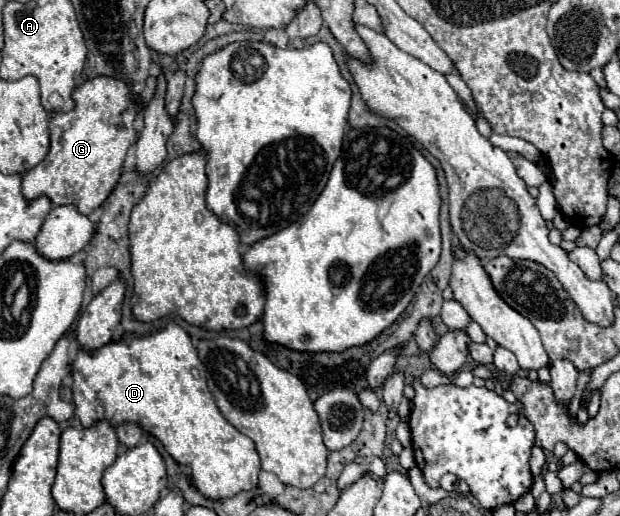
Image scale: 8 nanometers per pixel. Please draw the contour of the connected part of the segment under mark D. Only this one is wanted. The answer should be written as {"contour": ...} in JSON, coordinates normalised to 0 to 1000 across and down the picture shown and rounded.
{"contour":[[[271,624],[255,643],[197,655],[206,659],[174,663],[152,682],[126,678],[123,698],[116,702],[116,771],[132,826],[148,826],[168,810],[177,814],[181,826],[190,826],[194,818],[226,822],[239,841],[248,841],[265,860],[271,880],[287,899],[303,899],[310,907],[310,934],[332,965],[361,969],[381,961],[384,950],[403,950],[403,942],[416,942],[419,888],[410,857],[384,837],[352,795],[345,767],[332,748],[332,721],[326,717],[329,709],[305,647],[284,624]]]}

